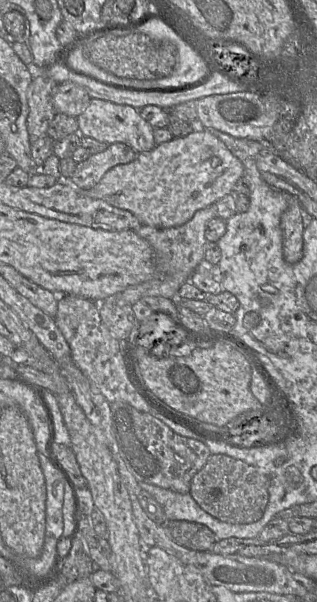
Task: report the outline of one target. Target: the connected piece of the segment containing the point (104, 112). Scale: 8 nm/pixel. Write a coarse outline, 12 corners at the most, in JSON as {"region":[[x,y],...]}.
{"region":[[91,98],[76,119],[81,136],[156,146],[154,128],[131,106]]}

